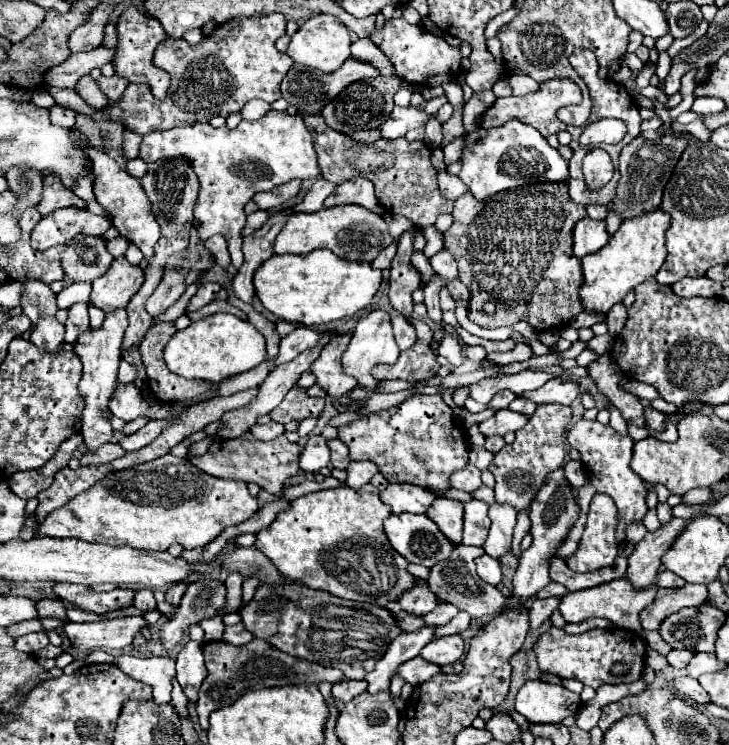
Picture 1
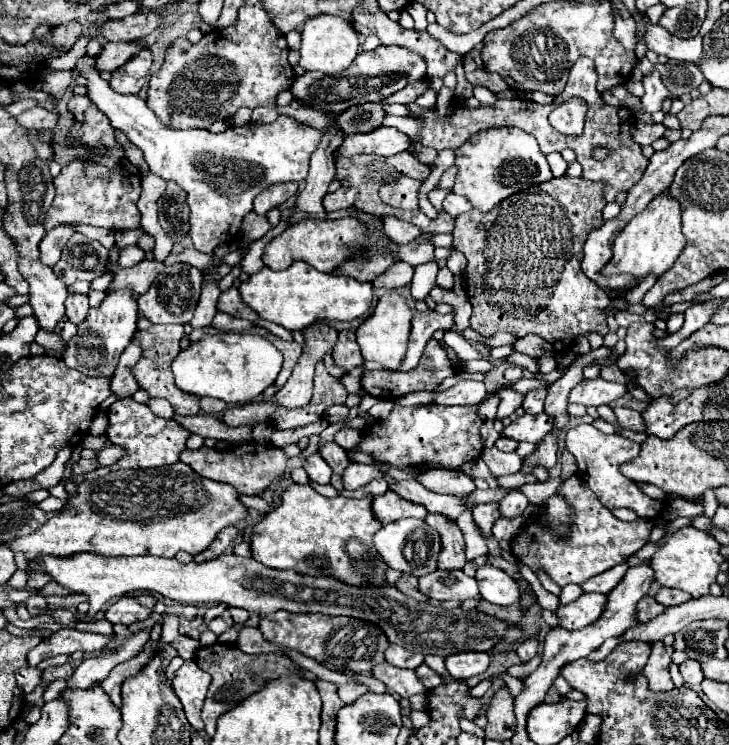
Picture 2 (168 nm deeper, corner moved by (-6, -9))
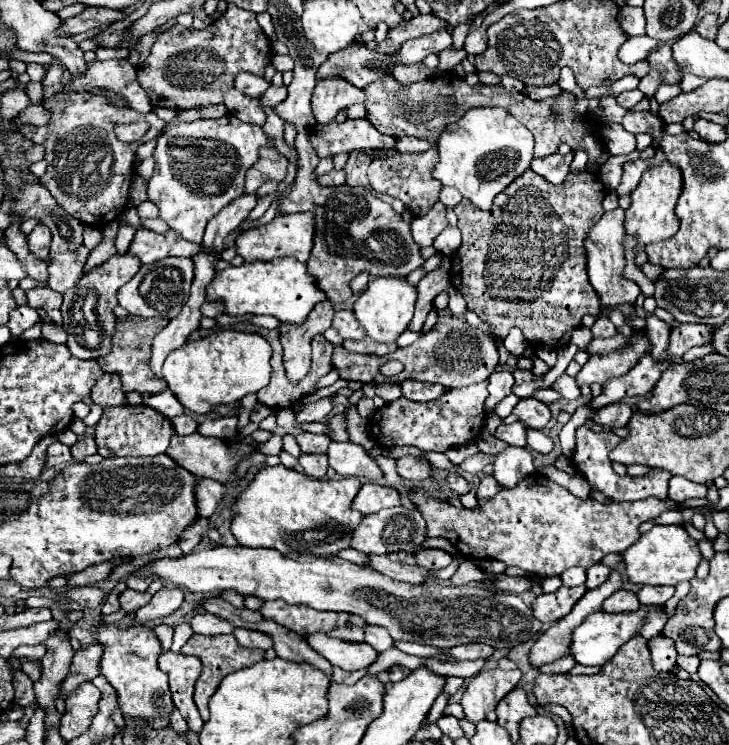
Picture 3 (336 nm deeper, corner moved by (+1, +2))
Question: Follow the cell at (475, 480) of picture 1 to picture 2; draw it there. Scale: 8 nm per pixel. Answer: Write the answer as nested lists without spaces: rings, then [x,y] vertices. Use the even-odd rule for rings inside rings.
[[[425,470],[417,476],[417,482],[437,494],[467,496],[475,490],[473,480],[457,470]]]

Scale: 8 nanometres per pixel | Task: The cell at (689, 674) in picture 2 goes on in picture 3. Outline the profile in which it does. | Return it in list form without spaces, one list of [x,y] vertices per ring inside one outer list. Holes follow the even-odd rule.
[[[678,655],[678,667],[680,667],[680,669],[684,669],[684,671],[688,671],[690,675],[692,675],[692,673],[696,673],[698,663],[700,663],[700,659],[698,659],[698,657],[684,657],[684,655]]]

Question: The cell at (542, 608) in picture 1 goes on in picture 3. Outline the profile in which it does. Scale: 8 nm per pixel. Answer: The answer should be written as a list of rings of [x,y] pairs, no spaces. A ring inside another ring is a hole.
[[[492,669],[492,671],[480,671],[478,675],[474,675],[462,695],[462,707],[464,707],[466,719],[470,719],[472,723],[486,719],[486,713],[494,711],[500,699],[512,687],[516,687],[520,679],[522,679],[522,673],[518,669],[516,671]]]

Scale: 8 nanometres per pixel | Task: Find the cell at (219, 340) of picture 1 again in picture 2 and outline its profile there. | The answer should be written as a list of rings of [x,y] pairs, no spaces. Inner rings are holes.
[[[219,332],[215,336],[205,336],[197,344],[191,344],[187,350],[177,354],[173,360],[175,386],[199,398],[211,396],[223,400],[225,404],[239,406],[257,400],[265,388],[275,382],[281,370],[281,362],[281,352],[269,340],[257,334]]]

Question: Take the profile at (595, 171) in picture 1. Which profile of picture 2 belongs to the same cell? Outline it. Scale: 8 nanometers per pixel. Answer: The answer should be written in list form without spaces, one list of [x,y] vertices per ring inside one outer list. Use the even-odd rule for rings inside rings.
[[[561,176],[509,196],[491,212],[479,212],[473,208],[467,214],[457,216],[453,246],[467,258],[463,278],[467,298],[473,306],[471,328],[483,336],[493,336],[499,330],[509,332],[517,338],[537,334],[549,342],[557,354],[569,350],[573,346],[573,340],[589,330],[597,330],[601,336],[605,336],[609,332],[605,310],[611,298],[607,292],[599,290],[599,286],[581,270],[583,242],[591,230],[603,224],[601,210],[605,204],[603,184],[591,184],[591,180],[585,178]],[[479,224],[483,224],[483,230],[477,230]]]

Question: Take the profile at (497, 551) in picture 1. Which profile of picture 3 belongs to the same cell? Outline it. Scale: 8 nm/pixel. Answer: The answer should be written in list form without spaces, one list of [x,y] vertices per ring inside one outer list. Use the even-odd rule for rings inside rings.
[[[508,447],[500,455],[496,455],[492,477],[500,483],[500,487],[512,489],[534,471],[536,469],[532,465],[532,455],[526,447]]]

